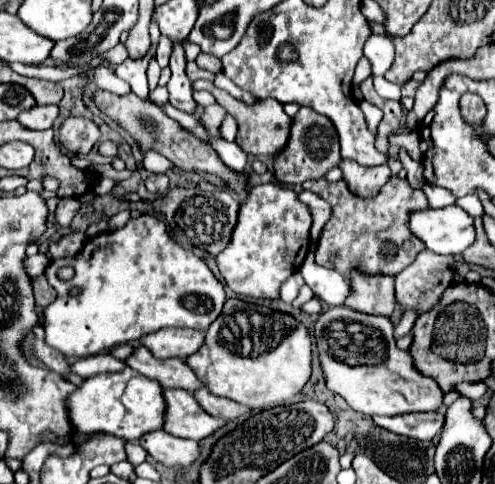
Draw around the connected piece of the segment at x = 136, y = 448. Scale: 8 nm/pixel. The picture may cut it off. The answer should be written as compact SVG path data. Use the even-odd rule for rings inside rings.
M126 442L126 452L128 452L128 462L132 466L138 466L146 460L146 450L138 442Z

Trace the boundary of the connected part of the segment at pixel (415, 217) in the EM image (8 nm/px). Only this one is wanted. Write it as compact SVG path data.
M460 206L412 212L410 230L436 254L462 254L476 236L472 218Z

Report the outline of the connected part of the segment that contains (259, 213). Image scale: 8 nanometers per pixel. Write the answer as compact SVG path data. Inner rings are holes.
M272 182L250 188L246 200L240 204L238 224L234 226L234 236L230 238L230 244L216 256L220 274L224 276L230 290L234 290L240 296L276 300L280 284L302 266L302 260L308 254L310 226L312 226L310 210L298 200L298 194L292 188L282 186L282 184L272 184Z

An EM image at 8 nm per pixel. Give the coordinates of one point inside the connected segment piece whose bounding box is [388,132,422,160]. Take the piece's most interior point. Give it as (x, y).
(410, 141)

